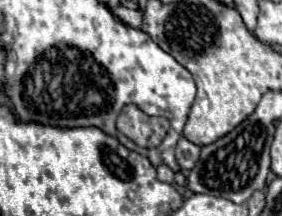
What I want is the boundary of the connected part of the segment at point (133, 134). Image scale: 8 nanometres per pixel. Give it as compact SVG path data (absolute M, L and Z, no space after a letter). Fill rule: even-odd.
M129 104L119 114L117 130L141 148L155 148L161 143L155 141L166 135L165 127L167 124L160 125L160 127L159 124L163 124L163 120L159 120L159 118L155 120L153 116L147 116L143 112L139 112L139 108Z

